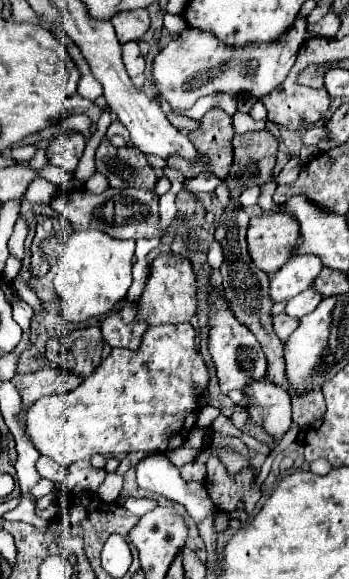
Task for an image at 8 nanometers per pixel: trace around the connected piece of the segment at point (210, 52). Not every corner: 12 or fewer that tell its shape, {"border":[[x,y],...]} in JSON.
{"border":[[184,28],[154,58],[156,94],[188,110],[214,92],[272,92],[306,40],[228,46]]}

